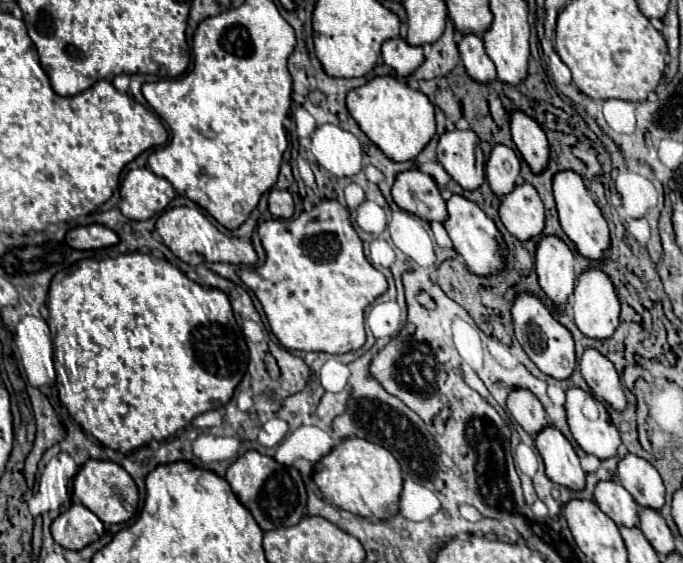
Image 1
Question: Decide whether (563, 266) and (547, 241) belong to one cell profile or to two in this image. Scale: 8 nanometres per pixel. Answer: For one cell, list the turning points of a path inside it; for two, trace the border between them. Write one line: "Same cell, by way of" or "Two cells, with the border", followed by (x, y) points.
Same cell, by way of (566, 264), (556, 243)

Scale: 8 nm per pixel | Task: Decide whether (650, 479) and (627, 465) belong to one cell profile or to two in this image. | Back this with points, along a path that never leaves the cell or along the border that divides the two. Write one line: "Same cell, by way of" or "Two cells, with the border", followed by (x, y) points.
Same cell, by way of (639, 474)

